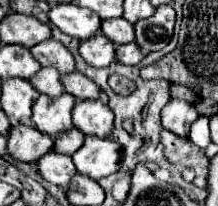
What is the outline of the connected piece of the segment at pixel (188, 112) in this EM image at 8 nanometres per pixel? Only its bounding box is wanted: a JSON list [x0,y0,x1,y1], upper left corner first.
[161,99,199,137]

